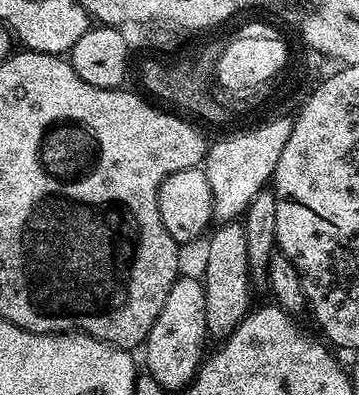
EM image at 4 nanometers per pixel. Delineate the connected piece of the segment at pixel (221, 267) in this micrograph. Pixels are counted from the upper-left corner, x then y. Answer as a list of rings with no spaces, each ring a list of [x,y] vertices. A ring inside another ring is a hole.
[[[223,222],[218,227],[210,233],[212,236],[207,244],[207,261],[204,262],[203,273],[201,273],[205,290],[205,322],[207,323],[207,335],[211,338],[215,336],[225,338],[233,334],[233,330],[237,330],[239,323],[253,308],[249,250],[245,244],[243,225],[239,222]]]

